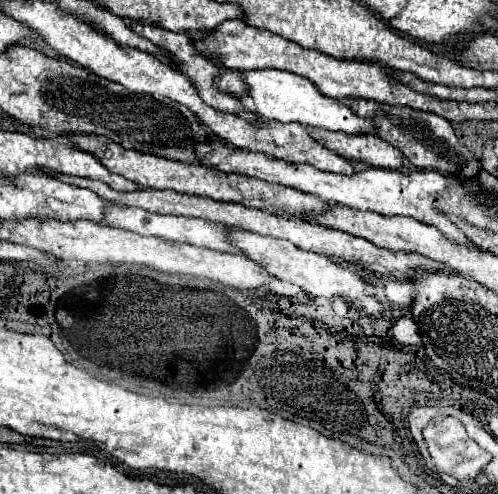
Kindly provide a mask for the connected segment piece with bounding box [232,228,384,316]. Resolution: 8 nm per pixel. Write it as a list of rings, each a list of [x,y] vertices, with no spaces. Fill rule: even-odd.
[[[234,228],[232,238],[234,238],[234,246],[240,252],[244,252],[248,258],[252,258],[258,264],[262,264],[272,276],[300,286],[310,296],[314,296],[314,298],[320,296],[320,298],[328,298],[328,300],[334,300],[338,296],[338,298],[344,298],[350,304],[358,306],[368,316],[382,316],[382,312],[384,312],[382,302],[376,300],[372,294],[368,294],[366,280],[362,276],[358,276],[356,272],[352,272],[350,268],[344,268],[338,262],[334,262],[334,260],[330,260],[330,258],[326,258],[322,254],[300,250],[294,244],[288,244],[286,240],[260,236],[260,234],[238,230],[238,228]]]

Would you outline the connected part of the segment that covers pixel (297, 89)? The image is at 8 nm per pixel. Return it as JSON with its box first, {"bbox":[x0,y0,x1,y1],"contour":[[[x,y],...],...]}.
{"bbox":[244,70,376,134],"contour":[[[250,70],[244,72],[244,78],[250,86],[250,98],[256,104],[256,110],[266,120],[278,120],[278,122],[304,124],[314,126],[322,130],[340,130],[346,134],[374,134],[376,126],[370,118],[362,118],[354,114],[350,106],[344,106],[338,98],[330,98],[320,94],[316,84],[312,84],[308,78],[290,74],[284,70]]]}

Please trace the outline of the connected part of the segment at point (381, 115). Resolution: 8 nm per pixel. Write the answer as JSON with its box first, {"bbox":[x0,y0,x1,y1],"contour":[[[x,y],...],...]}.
{"bbox":[346,100,478,178],"contour":[[[346,100],[346,104],[354,104],[362,116],[374,116],[378,120],[378,136],[382,140],[394,144],[400,148],[400,152],[418,168],[428,168],[428,170],[442,170],[448,174],[454,174],[458,178],[470,178],[474,176],[474,170],[478,170],[478,160],[476,156],[460,144],[460,140],[454,134],[454,128],[448,120],[440,118],[438,114],[432,112],[422,112],[406,106],[388,106],[388,104],[378,104],[372,100]]]}

